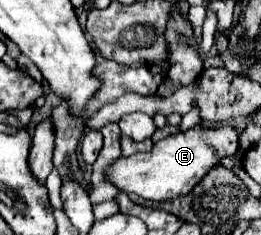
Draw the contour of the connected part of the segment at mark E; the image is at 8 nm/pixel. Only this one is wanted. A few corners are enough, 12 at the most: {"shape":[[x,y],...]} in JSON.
{"shape":[[234,126],[170,134],[108,178],[146,200],[188,194],[236,154]]}

